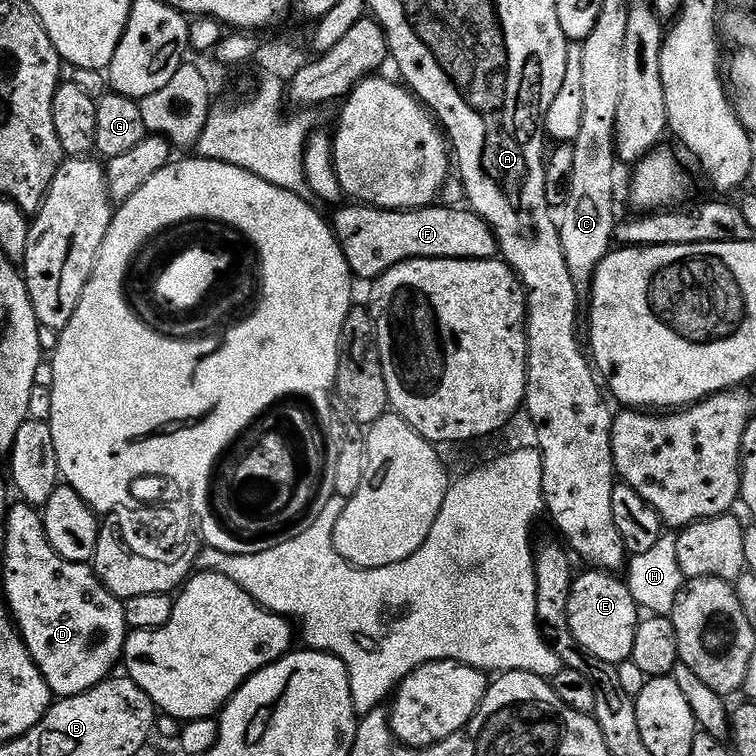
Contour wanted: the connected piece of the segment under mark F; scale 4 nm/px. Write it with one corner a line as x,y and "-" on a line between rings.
441,202
423,208
376,208
357,203
354,223
360,228
356,240
348,240
348,252
360,256
356,260
357,277
375,278
390,266
410,258
470,258
490,260
497,255
496,239
490,226
467,206
447,208

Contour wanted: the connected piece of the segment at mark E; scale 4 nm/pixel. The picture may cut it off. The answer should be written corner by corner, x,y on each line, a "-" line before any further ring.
589,567
588,572
577,571
572,577
570,598
566,602
566,622
570,626
570,634
594,658
602,658
602,662
618,665
629,659
634,646
634,630
638,619
638,609
630,594
627,583
620,580
619,575
608,570

